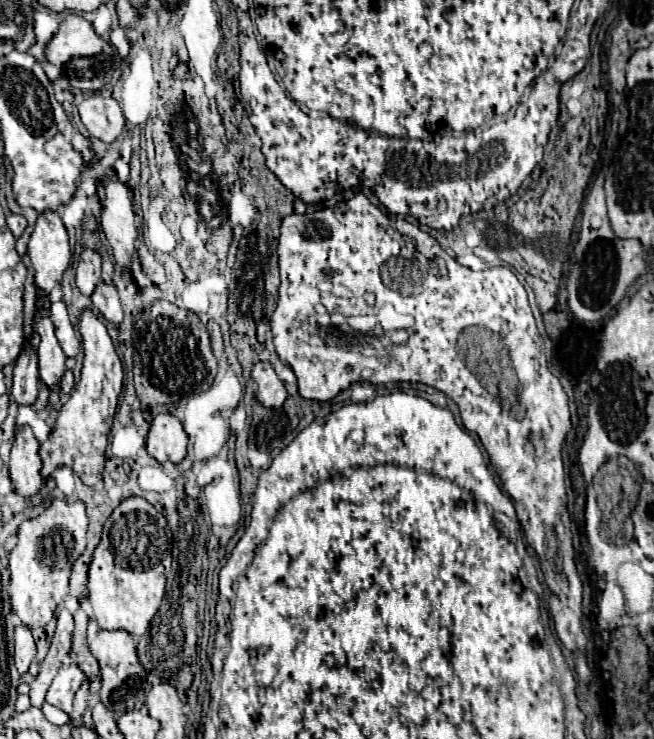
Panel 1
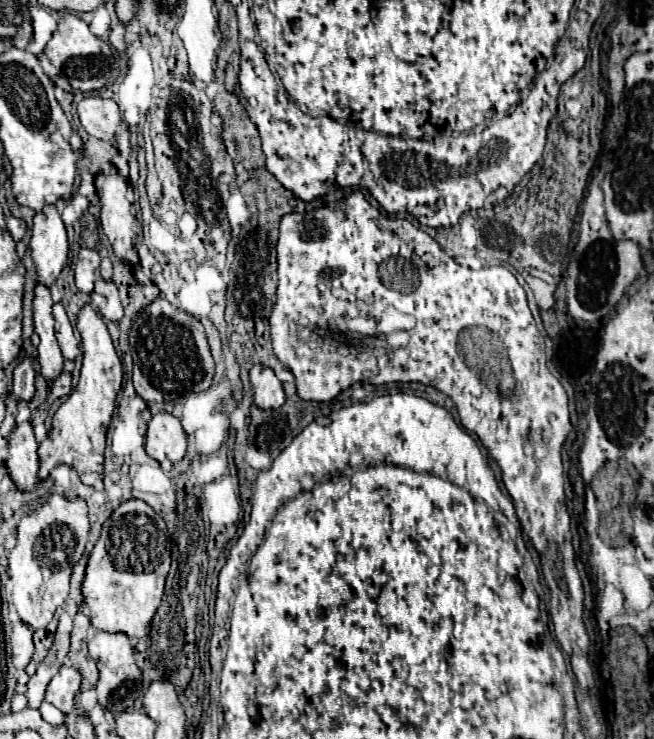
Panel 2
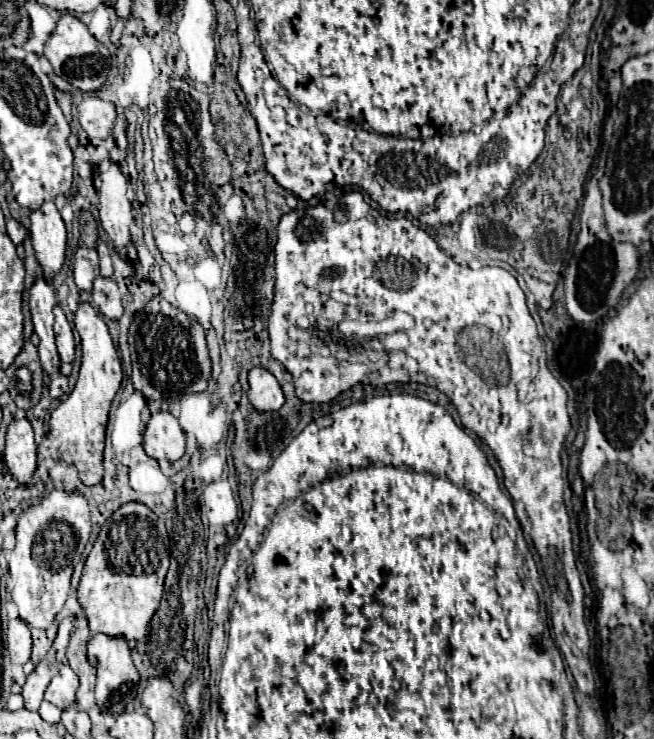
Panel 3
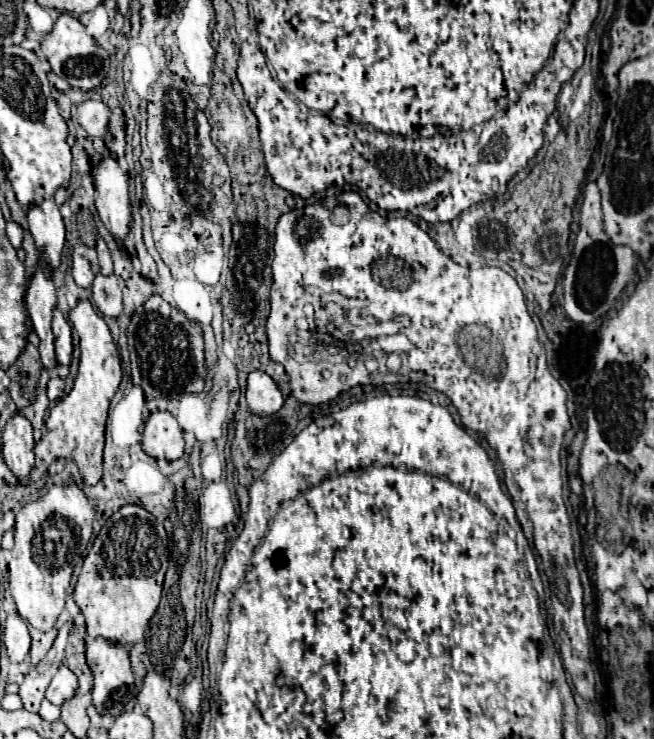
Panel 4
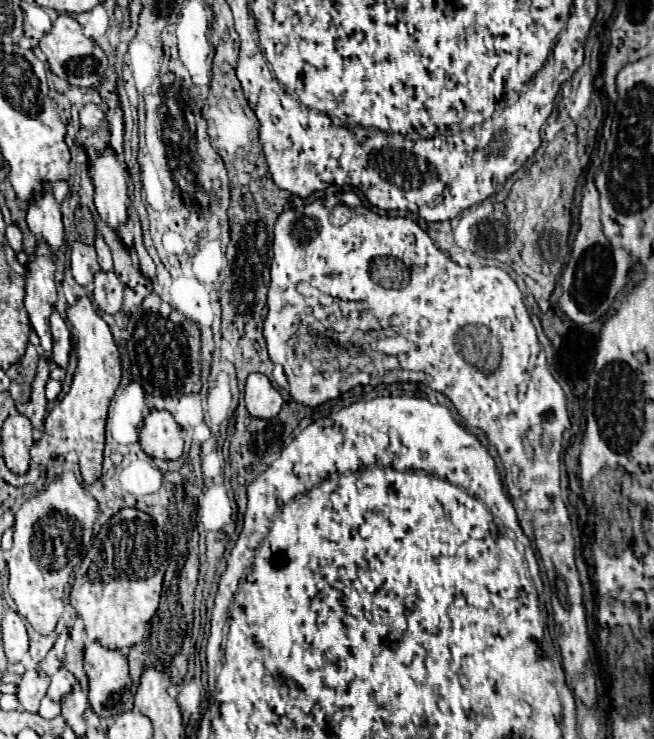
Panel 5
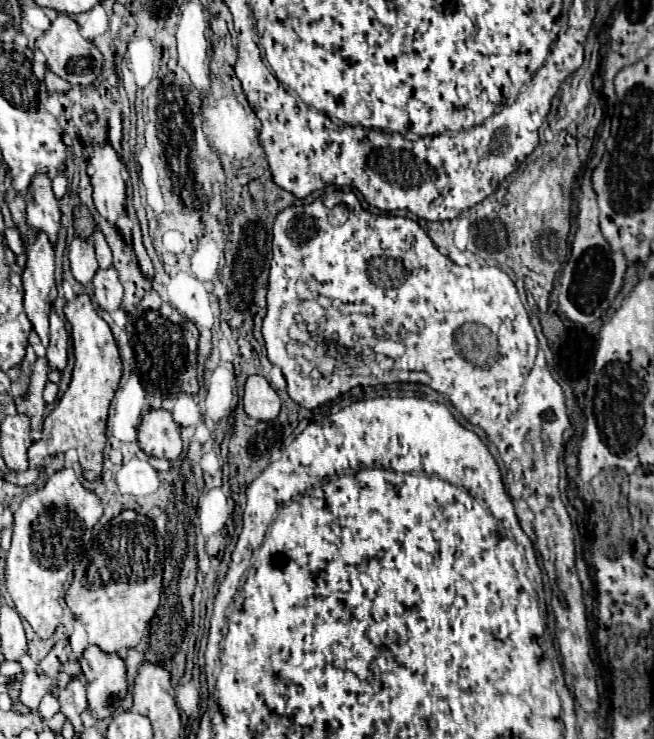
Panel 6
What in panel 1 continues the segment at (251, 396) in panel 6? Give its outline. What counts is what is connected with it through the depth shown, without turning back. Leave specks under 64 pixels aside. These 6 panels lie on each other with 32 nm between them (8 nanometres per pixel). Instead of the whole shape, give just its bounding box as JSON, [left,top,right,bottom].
[252,362,288,408]

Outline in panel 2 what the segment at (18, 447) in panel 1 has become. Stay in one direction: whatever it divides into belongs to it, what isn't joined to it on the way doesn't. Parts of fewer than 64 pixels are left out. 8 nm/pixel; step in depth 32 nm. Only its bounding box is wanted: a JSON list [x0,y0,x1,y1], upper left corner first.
[8,422,38,492]

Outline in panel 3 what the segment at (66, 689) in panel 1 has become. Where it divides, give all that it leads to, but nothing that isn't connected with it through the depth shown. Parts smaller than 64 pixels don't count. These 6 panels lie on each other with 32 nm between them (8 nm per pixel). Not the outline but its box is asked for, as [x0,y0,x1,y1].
[46,666,78,710]

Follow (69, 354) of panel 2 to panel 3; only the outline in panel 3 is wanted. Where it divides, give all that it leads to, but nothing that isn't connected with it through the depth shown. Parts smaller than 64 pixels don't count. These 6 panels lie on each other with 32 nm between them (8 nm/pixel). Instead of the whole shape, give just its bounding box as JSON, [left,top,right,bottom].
[54,306,76,362]

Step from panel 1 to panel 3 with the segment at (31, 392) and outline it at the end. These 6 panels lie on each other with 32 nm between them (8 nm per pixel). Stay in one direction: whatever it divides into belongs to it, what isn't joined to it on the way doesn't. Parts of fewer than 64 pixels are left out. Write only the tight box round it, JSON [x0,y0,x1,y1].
[16,366,32,396]

